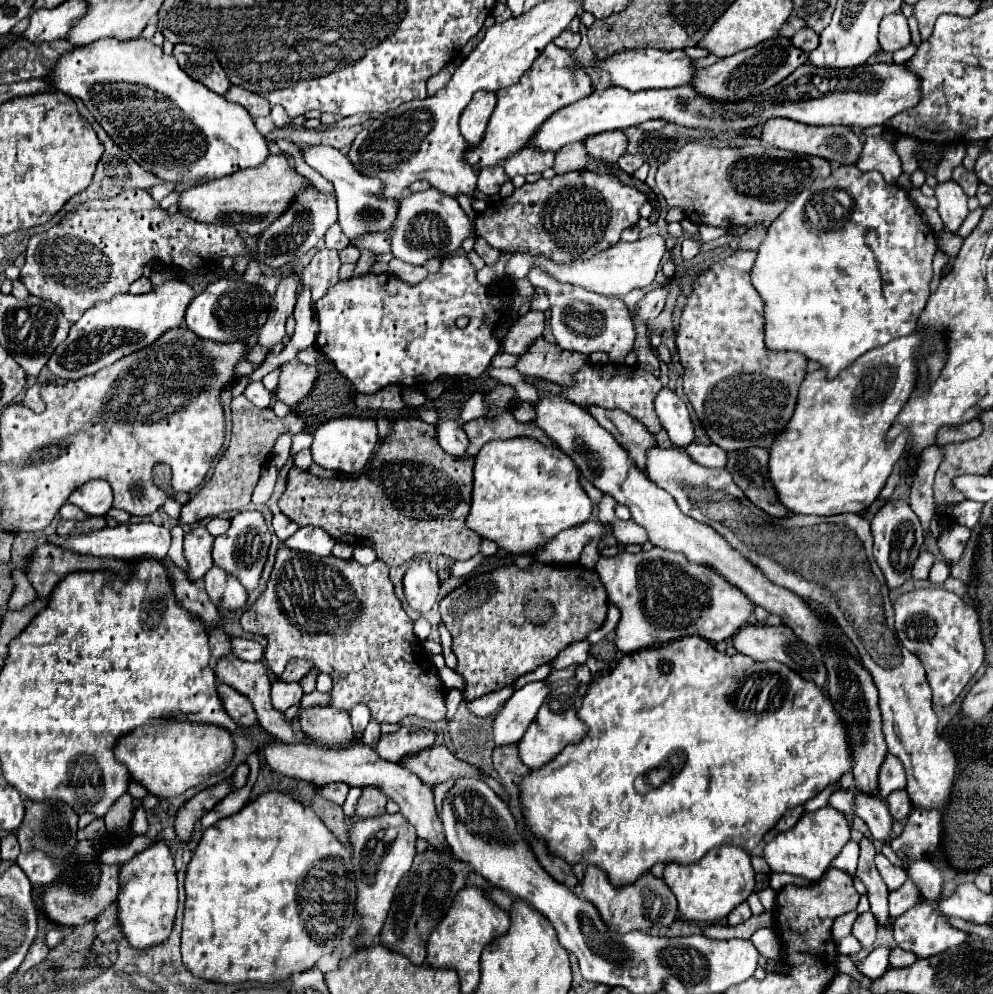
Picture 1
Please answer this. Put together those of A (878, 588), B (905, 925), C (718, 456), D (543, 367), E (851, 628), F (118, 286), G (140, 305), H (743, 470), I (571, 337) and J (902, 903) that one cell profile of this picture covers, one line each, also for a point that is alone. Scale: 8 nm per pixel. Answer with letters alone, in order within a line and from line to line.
A E
B
C
D
F
G
H
I
J

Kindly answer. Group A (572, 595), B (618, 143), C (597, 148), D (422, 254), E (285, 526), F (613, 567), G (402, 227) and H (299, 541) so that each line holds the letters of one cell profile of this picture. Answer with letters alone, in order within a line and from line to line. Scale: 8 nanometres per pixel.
A
B C
D G
E
F
H

